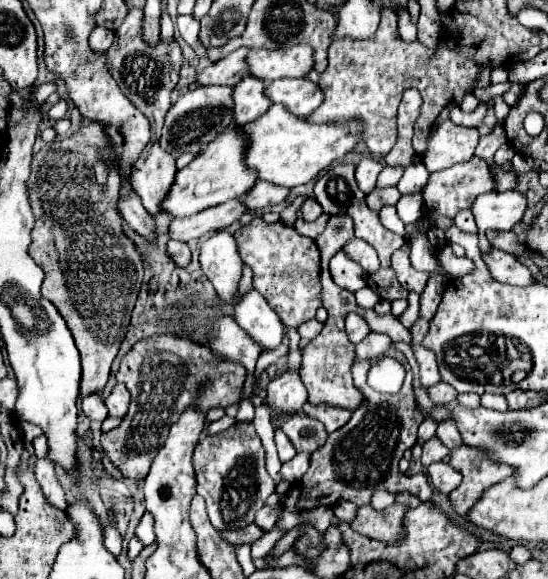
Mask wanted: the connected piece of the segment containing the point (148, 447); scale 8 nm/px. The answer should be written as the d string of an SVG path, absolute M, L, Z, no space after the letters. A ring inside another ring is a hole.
M155 334L151 338L143 338L121 358L121 366L117 372L117 382L123 382L131 394L129 412L121 420L121 424L101 436L101 446L113 466L129 480L143 480L149 472L153 458L157 456L161 444L165 442L169 428L187 410L191 404L199 404L203 414L207 414L213 406L229 406L235 404L241 396L245 382L245 368L235 362L227 362L221 356L213 356L209 360L197 360L193 352L193 340L183 340L171 334ZM209 380L205 386L207 392L197 396L199 382Z

